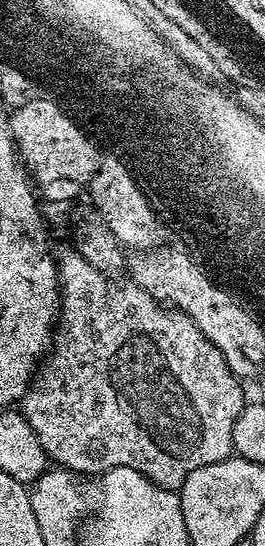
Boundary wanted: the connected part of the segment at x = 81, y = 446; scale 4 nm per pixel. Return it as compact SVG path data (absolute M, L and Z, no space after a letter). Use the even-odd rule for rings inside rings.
M65 251L60 253L57 258L59 267L59 305L57 307L57 321L53 326L53 337L49 347L49 353L45 358L45 365L31 379L31 385L21 399L21 413L29 428L37 432L41 440L41 448L45 448L48 459L56 467L70 472L72 475L95 474L103 475L106 470L113 468L133 468L141 472L150 482L163 487L165 490L175 490L183 485L183 481L197 468L205 468L209 464L224 462L232 457L235 450L233 440L234 422L238 414L242 412L245 405L243 390L240 379L234 370L227 364L227 357L222 354L217 347L210 341L186 314L177 310L165 312L161 304L157 304L156 299L152 298L149 291L143 289L138 284L133 284L127 290L110 290L104 286L103 278L91 270L90 266L84 265L80 258Z

